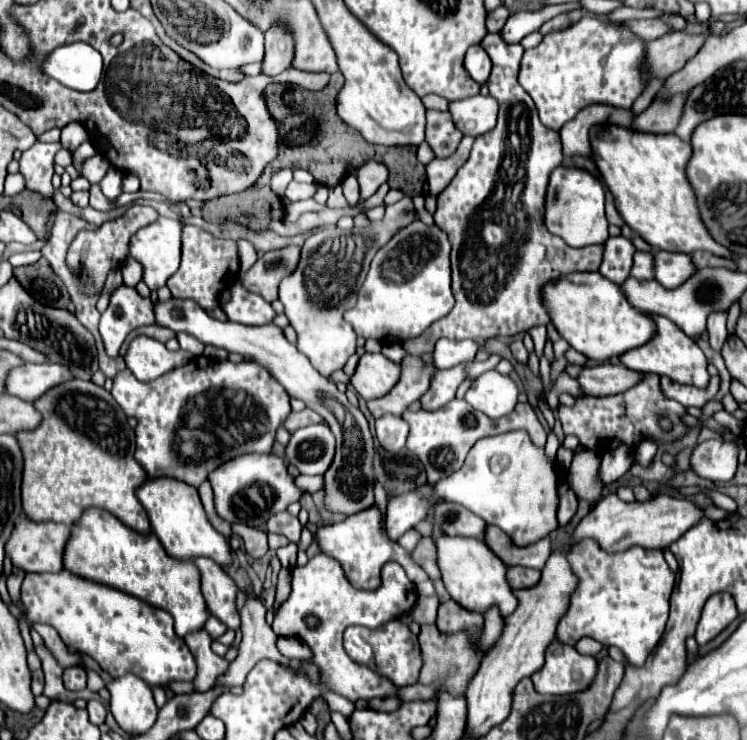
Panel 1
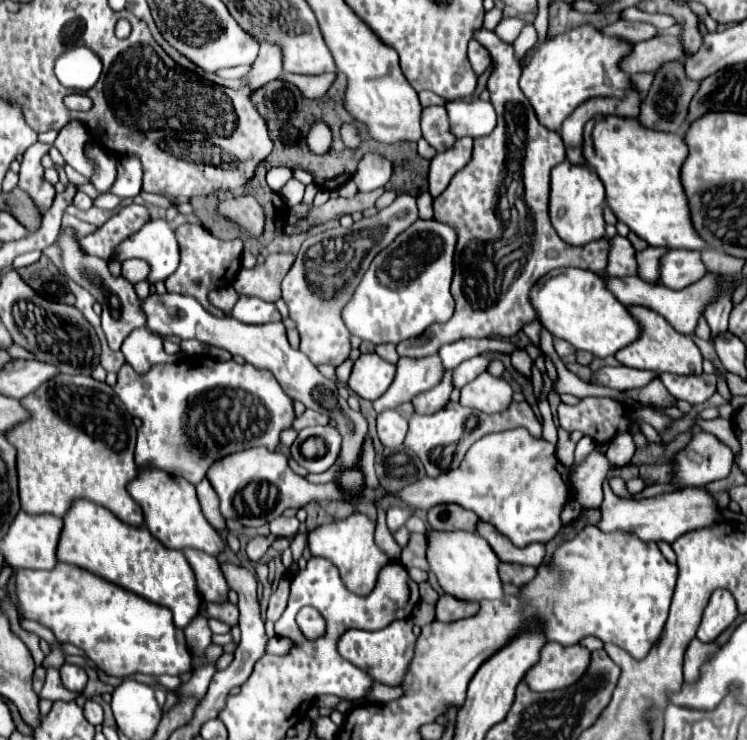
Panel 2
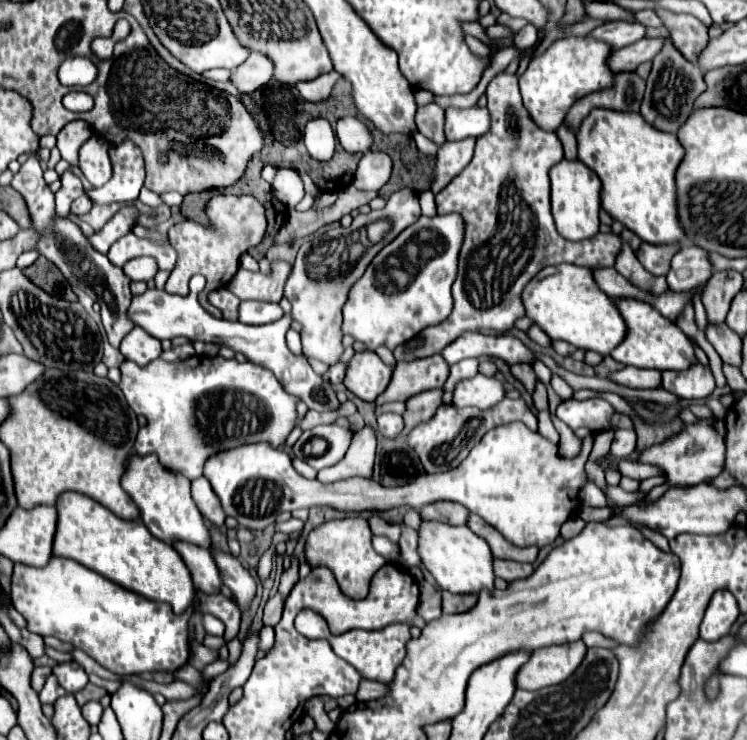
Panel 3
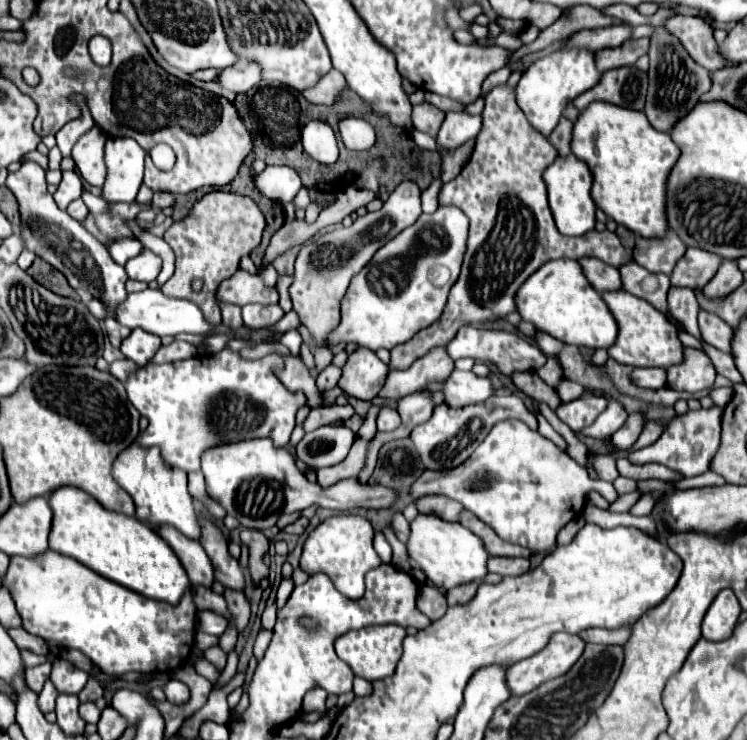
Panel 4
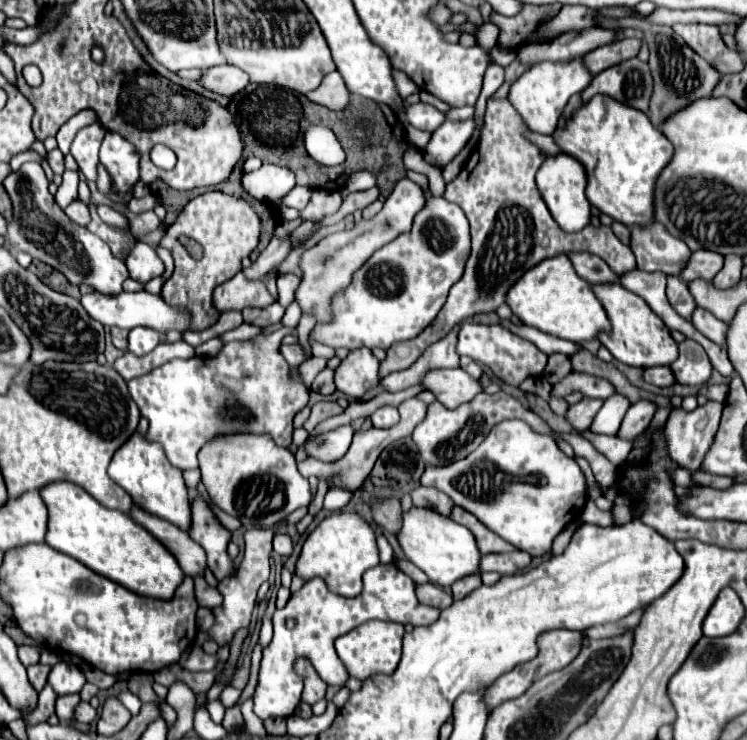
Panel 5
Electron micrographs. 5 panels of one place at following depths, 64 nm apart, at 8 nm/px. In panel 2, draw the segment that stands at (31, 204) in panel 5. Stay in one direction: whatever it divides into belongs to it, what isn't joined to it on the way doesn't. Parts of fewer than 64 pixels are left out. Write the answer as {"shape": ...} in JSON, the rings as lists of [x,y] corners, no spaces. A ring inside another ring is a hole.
{"shape":[[[36,142],[32,148],[26,150],[22,158],[22,168],[18,172],[18,188],[24,190],[36,204],[38,212],[44,216],[46,210],[52,206],[54,200],[54,186],[44,180],[44,168],[40,164],[42,156],[50,150],[48,144]],[[66,228],[62,232],[62,236],[58,236],[56,244],[60,246],[60,256],[62,256],[62,266],[64,266],[64,274],[74,280],[76,284],[80,284],[82,288],[86,288],[102,306],[102,328],[106,332],[108,338],[108,346],[112,350],[120,350],[124,338],[134,330],[144,326],[144,314],[140,312],[140,298],[134,292],[134,286],[124,280],[124,276],[112,276],[108,270],[108,262],[104,258],[98,256],[88,256],[86,252],[82,252],[76,232],[72,228]]]}

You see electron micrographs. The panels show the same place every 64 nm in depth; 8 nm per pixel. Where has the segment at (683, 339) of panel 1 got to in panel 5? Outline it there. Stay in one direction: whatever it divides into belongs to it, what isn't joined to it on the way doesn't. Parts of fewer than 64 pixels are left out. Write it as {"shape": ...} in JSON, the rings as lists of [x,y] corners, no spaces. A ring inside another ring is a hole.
{"shape":[[[594,284],[592,292],[602,302],[608,320],[610,330],[600,332],[598,340],[614,354],[618,362],[640,366],[640,368],[652,368],[652,366],[670,366],[678,356],[678,344],[672,340],[670,330],[664,328],[664,322],[650,310],[650,306],[630,290],[624,290],[622,284]]]}

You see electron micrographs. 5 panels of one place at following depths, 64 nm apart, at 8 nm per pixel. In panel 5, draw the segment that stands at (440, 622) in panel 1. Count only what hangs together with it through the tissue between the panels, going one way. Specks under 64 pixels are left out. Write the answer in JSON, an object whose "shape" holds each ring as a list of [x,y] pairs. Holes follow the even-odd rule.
{"shape":[[[476,572],[472,576],[464,576],[464,578],[460,578],[460,580],[456,580],[452,584],[452,596],[454,596],[454,600],[462,600],[466,594],[470,594],[472,590],[476,590],[478,586],[482,586],[480,572]]]}

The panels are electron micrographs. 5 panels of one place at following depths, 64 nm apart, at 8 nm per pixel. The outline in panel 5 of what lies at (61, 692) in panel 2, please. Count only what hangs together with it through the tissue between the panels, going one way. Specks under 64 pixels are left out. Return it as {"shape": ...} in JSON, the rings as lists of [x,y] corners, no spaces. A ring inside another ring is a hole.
{"shape":[[[50,684],[44,686],[44,690],[38,694],[38,708],[26,718],[28,724],[38,724],[38,722],[46,722],[52,714],[54,714],[54,702],[56,702],[56,692],[52,690]]]}

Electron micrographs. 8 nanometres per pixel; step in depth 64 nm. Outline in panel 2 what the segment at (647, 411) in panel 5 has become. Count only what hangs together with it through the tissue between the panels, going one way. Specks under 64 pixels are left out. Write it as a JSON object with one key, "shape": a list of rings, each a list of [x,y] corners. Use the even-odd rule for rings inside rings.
{"shape":[[[624,432],[624,434],[618,434],[618,436],[610,442],[610,448],[608,448],[608,452],[606,452],[606,458],[608,458],[614,466],[622,468],[622,466],[630,464],[632,456],[634,456],[634,450],[636,450],[636,444],[634,444],[634,440],[632,440],[632,434],[630,434],[630,432]]]}

